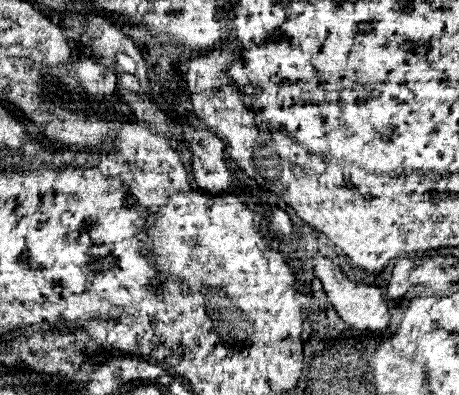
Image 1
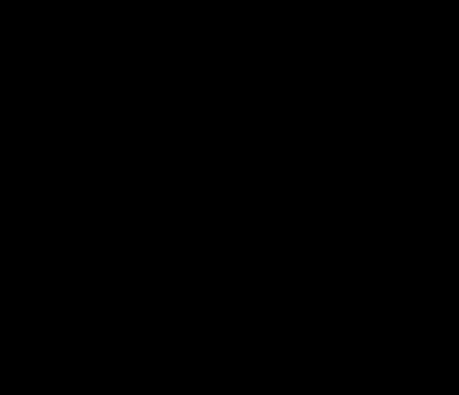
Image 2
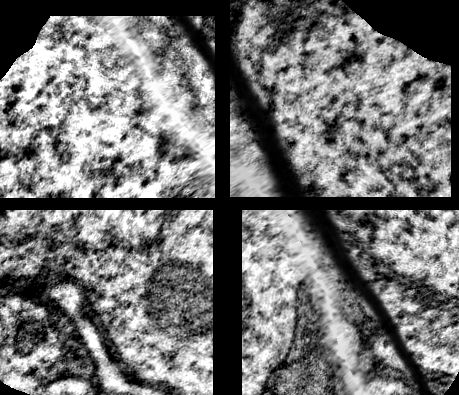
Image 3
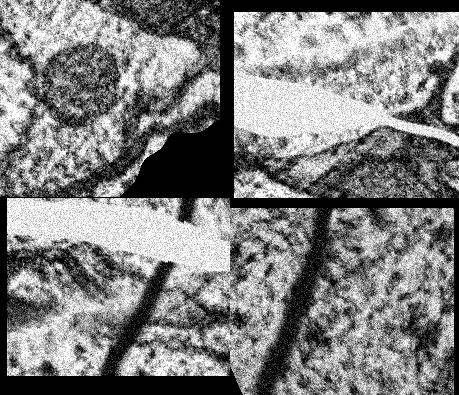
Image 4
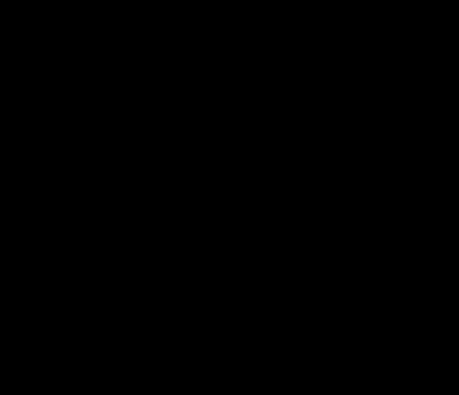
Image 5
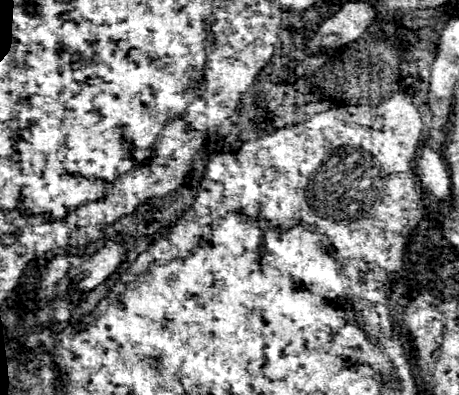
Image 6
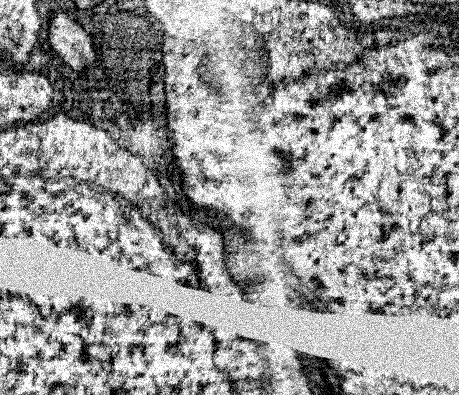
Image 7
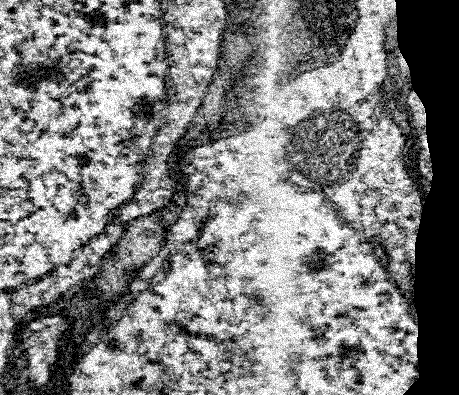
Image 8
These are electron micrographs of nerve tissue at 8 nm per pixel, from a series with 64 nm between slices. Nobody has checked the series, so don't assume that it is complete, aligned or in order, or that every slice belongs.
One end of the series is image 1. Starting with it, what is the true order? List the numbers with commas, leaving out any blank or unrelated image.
1, 3, 6, 7, 4, 8

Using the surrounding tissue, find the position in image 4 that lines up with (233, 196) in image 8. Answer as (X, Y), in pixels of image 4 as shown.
(11, 19)

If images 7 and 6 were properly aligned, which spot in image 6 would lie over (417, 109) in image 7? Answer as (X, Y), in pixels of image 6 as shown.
(318, 384)

